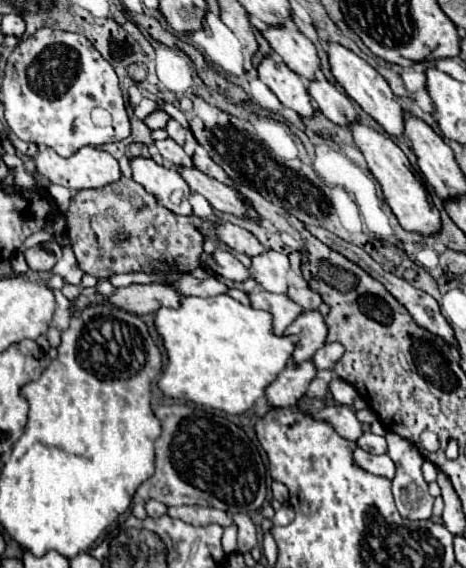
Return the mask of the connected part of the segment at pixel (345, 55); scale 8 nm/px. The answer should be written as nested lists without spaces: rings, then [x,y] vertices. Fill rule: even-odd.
[[[327,42],[327,56],[329,56],[331,72],[333,72],[335,80],[343,86],[347,96],[353,98],[371,118],[375,118],[379,122],[379,126],[387,134],[401,136],[403,134],[403,108],[395,100],[395,94],[391,92],[391,88],[385,82],[385,78],[369,62],[365,62],[355,52],[351,52],[349,48],[345,48],[345,46],[337,44],[337,42]]]

